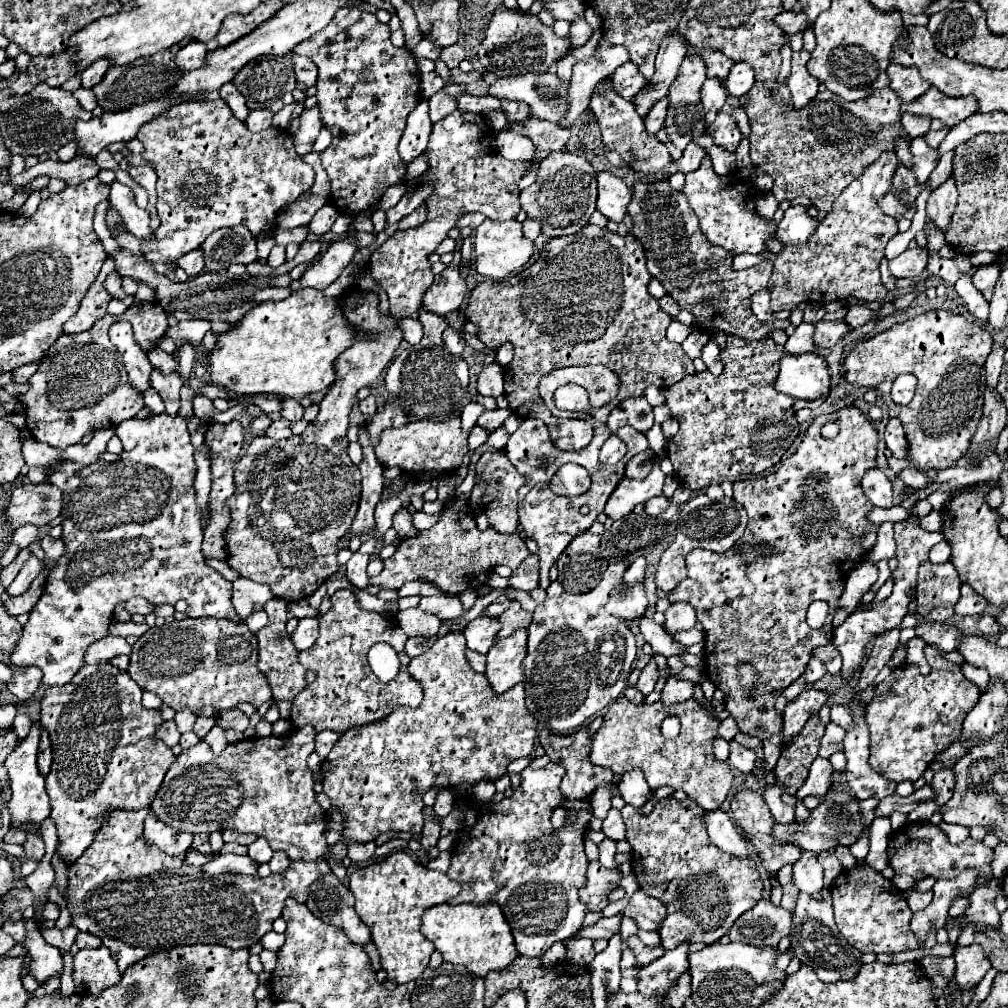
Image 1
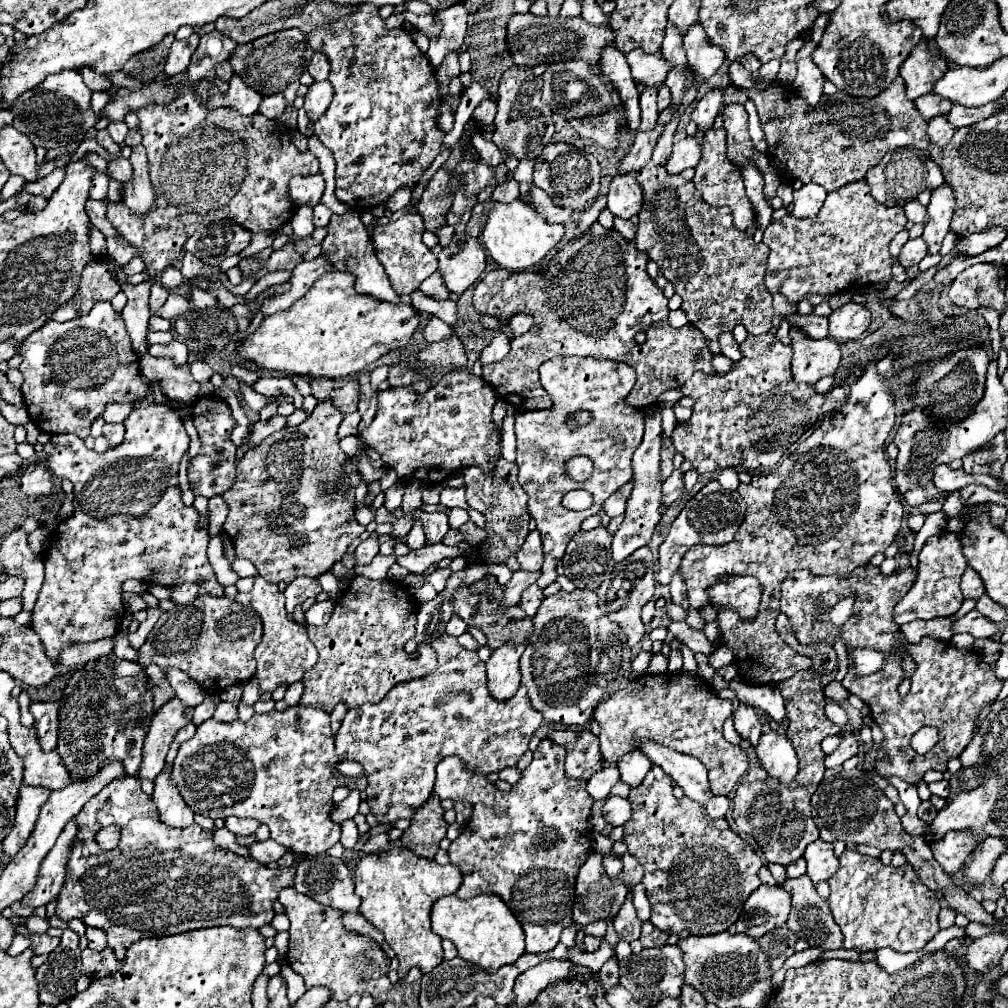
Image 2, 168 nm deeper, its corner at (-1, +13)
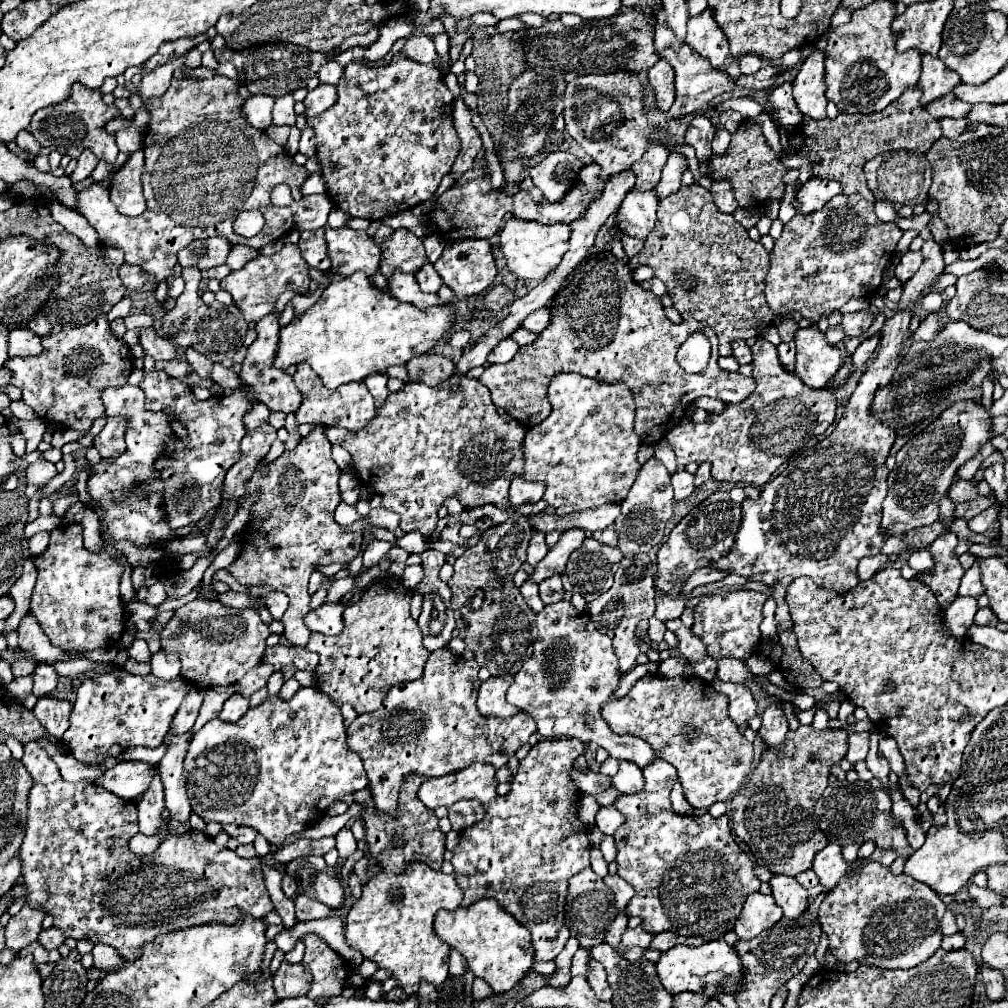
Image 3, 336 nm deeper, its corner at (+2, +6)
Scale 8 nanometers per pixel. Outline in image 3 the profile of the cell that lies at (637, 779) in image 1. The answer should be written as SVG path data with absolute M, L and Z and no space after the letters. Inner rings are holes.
M620 761L618 773L612 777L612 787L616 787L620 793L638 793L644 787L642 769L636 763Z

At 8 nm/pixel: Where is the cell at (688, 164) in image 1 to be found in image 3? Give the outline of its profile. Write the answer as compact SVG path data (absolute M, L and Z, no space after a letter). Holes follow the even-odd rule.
M670 153L666 167L662 169L662 181L656 187L656 197L668 197L680 189L680 175L686 169L686 159L680 153Z

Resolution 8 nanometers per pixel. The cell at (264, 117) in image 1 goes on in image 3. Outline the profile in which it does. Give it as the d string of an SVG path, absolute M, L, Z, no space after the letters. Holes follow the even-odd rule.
M284 95L284 97L278 97L276 99L276 105L274 105L274 123L276 125L296 125L296 113L294 113L294 97L292 95Z

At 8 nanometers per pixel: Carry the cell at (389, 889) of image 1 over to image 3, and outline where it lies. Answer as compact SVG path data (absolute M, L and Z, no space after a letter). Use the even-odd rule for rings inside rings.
M410 863L402 875L380 871L362 887L362 897L346 915L346 943L386 969L406 995L416 993L422 979L440 987L448 979L450 947L438 939L432 923L440 909L458 909L460 901L462 891L454 875L434 871L426 863Z

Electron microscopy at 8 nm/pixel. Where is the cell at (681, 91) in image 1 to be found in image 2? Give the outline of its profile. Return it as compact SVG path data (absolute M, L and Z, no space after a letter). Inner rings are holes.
M699 22L693 24L691 30L683 36L683 48L687 52L689 70L693 74L693 88L699 88L701 84L705 84L725 60L723 50L709 42Z

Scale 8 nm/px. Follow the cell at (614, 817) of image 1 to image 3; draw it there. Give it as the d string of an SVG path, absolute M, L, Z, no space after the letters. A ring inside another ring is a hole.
M614 805L600 807L596 813L596 827L606 835L612 835L622 823L624 823L624 815Z

